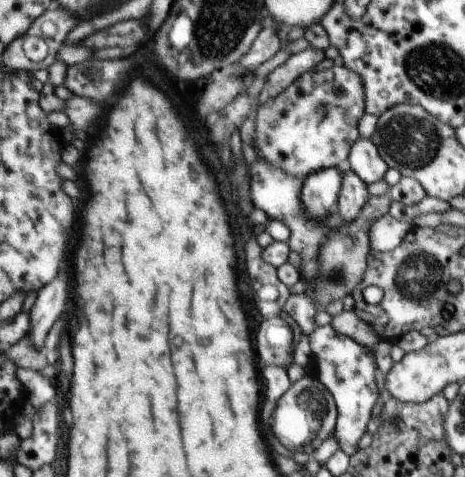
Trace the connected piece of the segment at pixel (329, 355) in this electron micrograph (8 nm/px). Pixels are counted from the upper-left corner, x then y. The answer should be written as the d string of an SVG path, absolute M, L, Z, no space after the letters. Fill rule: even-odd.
M331 324L319 327L309 335L311 358L309 362L314 368L315 376L334 394L338 406L336 430L333 432L339 448L345 451L348 457L357 450L357 441L369 422L371 408L378 395L375 387L375 361L371 349L357 344L352 338L345 336Z

